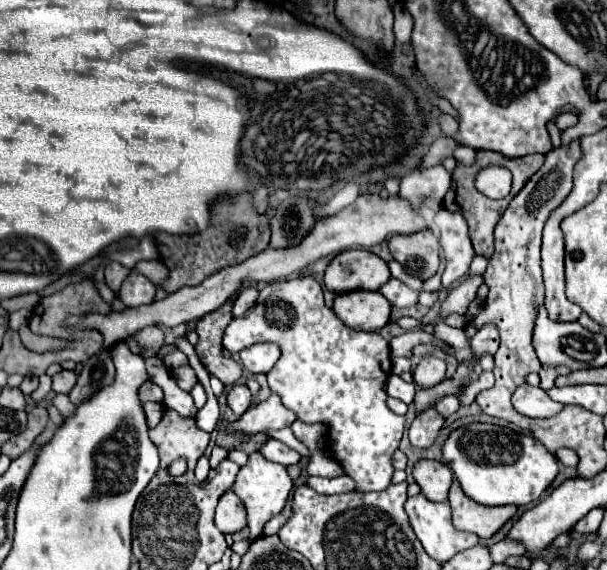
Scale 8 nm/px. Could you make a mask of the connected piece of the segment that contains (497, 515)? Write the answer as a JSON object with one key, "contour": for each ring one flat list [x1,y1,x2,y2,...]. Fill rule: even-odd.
{"contour":[[453,479,451,483,449,505,453,509,453,525,459,531,469,531,479,535,481,539,493,537,517,513,515,505,487,507,479,505,477,501,471,501,471,497,463,493,457,479]]}

